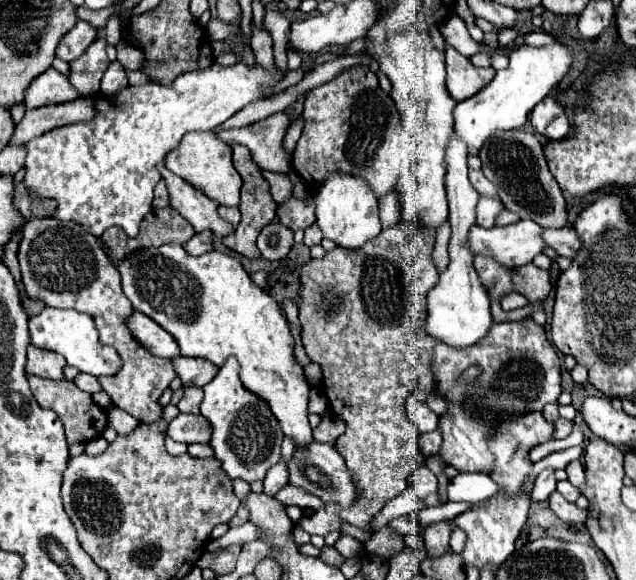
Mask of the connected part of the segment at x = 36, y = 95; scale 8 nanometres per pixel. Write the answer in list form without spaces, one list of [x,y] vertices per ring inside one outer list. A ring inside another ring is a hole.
[[[49,68],[33,84],[29,86],[27,92],[27,108],[37,108],[37,106],[49,106],[49,104],[63,104],[77,100],[79,92],[71,86],[67,76],[59,74],[55,68]]]

